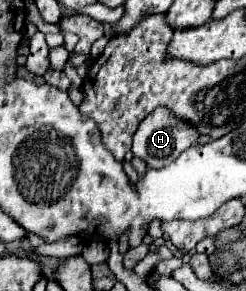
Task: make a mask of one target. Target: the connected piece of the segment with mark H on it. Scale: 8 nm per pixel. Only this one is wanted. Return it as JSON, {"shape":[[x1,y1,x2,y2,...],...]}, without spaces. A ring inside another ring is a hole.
{"shape":[[156,108,152,114,148,114,136,134,134,134,134,144,132,144,132,154,142,158,150,168,164,168,168,166,172,160,176,160,176,156,180,156,186,148,190,148,192,144,196,144,200,138,198,130,192,128,192,124,188,120,180,120,172,110,168,108]]}

